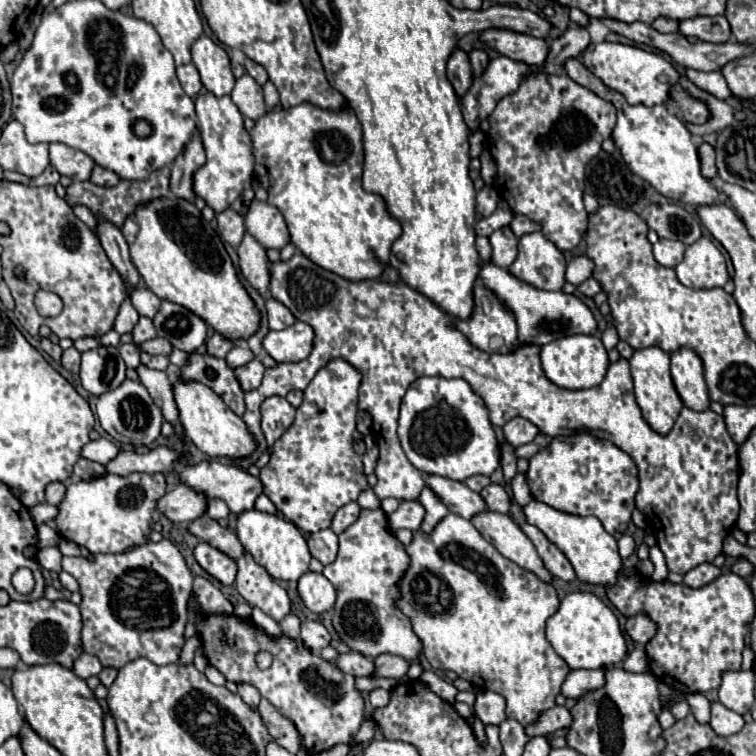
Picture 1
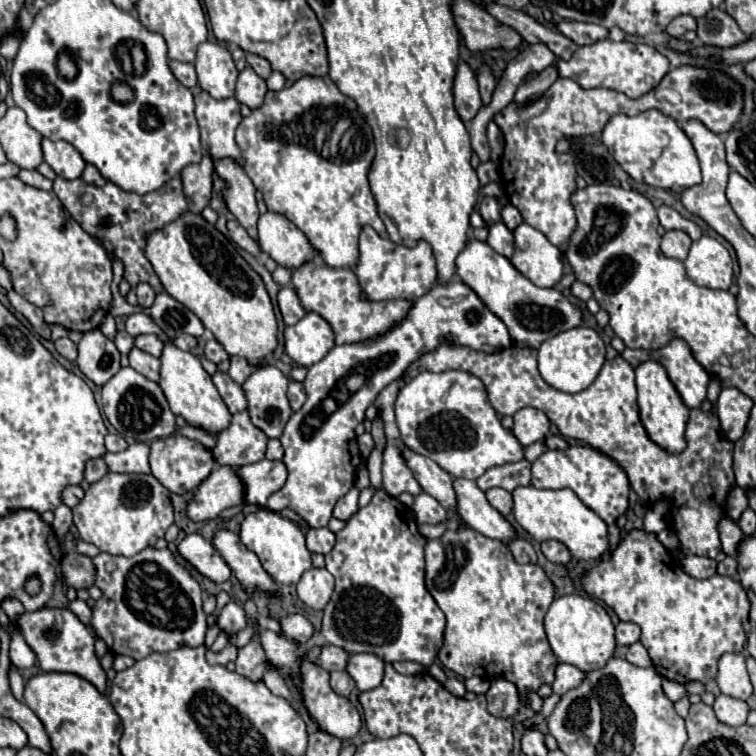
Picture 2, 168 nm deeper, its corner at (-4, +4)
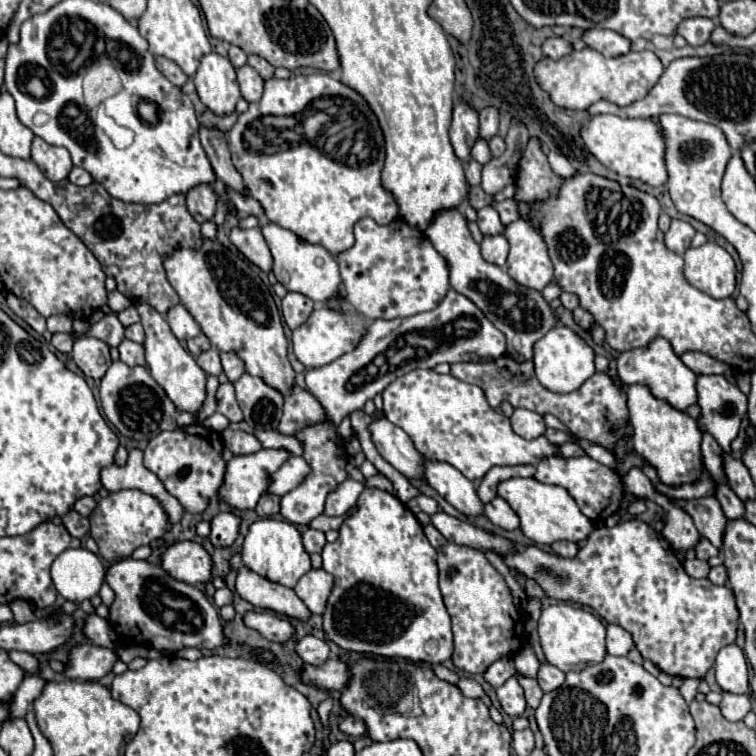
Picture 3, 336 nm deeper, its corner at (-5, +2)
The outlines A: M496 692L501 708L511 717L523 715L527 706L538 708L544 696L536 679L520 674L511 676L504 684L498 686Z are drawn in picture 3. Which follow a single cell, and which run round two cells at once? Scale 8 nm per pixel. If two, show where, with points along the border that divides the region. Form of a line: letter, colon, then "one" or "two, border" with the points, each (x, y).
A: two, border (516, 675), (518, 684), (523, 691), (524, 700), (528, 705)

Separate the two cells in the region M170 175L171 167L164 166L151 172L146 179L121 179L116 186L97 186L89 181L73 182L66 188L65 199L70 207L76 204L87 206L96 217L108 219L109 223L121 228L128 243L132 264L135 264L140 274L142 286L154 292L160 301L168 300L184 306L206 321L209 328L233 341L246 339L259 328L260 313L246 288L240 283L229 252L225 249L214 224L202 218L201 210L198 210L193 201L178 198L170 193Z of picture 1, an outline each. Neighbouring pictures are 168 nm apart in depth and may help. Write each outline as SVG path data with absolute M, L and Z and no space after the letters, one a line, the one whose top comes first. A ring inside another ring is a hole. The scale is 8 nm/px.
M164 166L159 170L151 172L151 175L143 180L124 180L121 179L116 186L97 186L93 182L73 182L66 188L66 202L73 205L84 205L91 210L96 217L108 219L109 223L114 223L117 228L124 225L124 219L134 213L136 206L148 200L156 199L161 196L170 194L169 179L171 175L171 167Z
M169 194L136 206L134 213L124 219L122 235L128 243L132 264L140 274L142 286L154 292L160 301L180 304L200 316L209 328L233 341L246 339L259 328L260 313L237 276L233 262L214 224L202 218L193 201Z

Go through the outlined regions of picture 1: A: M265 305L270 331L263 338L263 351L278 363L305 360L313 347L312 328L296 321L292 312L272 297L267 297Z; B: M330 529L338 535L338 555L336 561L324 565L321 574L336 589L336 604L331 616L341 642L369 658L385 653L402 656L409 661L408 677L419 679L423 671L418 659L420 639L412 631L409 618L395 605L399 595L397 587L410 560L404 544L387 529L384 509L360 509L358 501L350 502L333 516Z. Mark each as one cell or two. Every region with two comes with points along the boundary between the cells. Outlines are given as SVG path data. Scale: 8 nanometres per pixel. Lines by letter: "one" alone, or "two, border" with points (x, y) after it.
A: two, border (297, 321), (282, 329), (270, 330)
B: two, border (361, 509), (355, 521), (339, 535)

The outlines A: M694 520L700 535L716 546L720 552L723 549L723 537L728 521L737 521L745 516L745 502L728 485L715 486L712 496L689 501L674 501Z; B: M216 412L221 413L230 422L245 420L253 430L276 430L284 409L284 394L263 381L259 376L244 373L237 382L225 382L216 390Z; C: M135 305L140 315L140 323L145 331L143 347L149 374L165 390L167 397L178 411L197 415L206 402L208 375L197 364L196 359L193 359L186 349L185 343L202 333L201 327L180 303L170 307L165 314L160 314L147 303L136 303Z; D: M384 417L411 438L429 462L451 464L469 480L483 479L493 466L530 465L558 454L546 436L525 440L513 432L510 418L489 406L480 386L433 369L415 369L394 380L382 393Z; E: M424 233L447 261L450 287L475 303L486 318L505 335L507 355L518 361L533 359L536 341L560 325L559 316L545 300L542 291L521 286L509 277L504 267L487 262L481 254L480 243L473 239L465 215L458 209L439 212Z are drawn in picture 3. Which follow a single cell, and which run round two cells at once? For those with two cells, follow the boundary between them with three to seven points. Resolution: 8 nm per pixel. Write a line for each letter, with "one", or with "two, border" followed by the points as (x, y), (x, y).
A: two, border (715, 495), (722, 508), (728, 520)
B: two, border (233, 383), (236, 401), (244, 419)
C: two, border (162, 314), (170, 331), (184, 344)
D: one
E: one

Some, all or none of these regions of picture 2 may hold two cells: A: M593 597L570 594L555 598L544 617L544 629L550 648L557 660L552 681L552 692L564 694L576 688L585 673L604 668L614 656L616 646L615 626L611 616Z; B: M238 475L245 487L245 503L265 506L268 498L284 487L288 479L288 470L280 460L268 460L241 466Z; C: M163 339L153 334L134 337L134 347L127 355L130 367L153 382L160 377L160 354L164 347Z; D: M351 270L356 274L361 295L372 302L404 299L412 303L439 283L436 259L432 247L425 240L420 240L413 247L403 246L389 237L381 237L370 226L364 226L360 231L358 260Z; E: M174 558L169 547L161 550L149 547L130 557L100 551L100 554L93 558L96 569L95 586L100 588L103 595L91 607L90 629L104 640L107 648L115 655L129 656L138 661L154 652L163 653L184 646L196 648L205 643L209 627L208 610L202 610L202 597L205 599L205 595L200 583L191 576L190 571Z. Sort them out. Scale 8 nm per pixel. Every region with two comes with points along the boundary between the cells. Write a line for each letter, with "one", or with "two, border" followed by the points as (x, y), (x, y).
A: two, border (557, 663), (569, 663), (585, 672)
B: one
C: two, border (134, 347), (139, 347), (159, 359)
D: one
E: one

